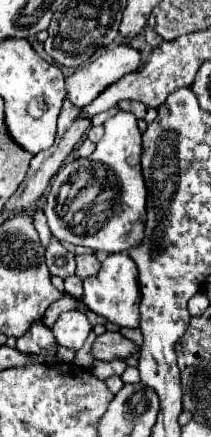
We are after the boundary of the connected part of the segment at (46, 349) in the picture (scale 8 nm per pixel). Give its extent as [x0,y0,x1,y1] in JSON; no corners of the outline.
[17,320,57,356]

